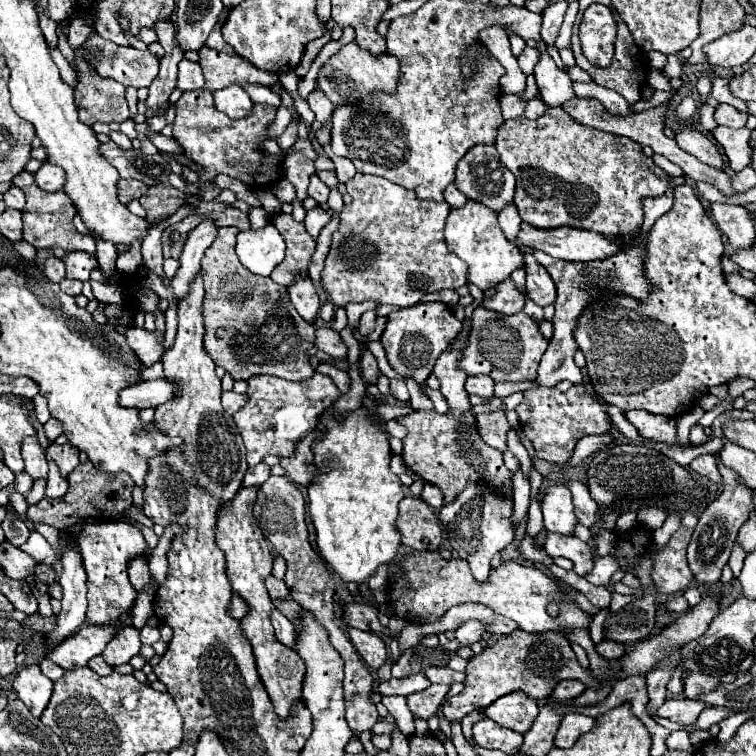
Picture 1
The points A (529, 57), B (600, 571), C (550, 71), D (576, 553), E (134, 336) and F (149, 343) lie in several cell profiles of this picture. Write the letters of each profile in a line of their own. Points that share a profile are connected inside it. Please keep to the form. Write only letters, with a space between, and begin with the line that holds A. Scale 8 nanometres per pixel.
A
B
C
D
E F

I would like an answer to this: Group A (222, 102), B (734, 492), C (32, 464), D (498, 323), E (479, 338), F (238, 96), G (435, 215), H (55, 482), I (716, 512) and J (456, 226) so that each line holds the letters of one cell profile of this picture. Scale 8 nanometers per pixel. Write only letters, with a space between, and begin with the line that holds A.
A F
B I
C
D E
G
H
J

